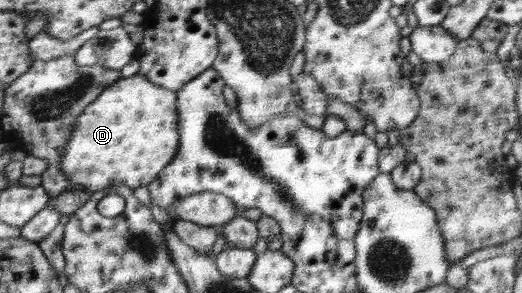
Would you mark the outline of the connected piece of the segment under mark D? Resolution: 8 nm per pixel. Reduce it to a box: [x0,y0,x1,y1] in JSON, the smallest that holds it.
[59,75,179,191]

